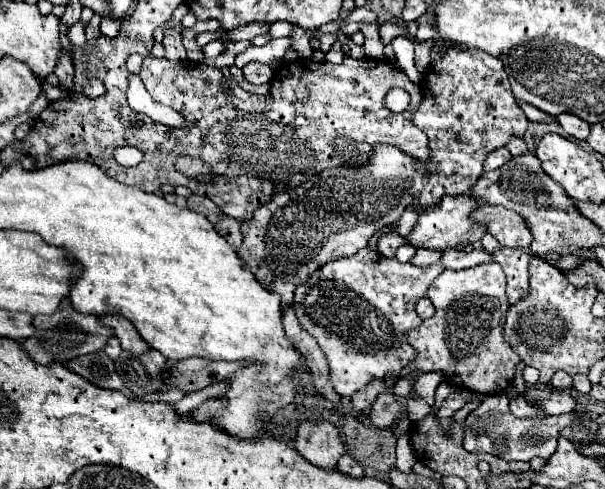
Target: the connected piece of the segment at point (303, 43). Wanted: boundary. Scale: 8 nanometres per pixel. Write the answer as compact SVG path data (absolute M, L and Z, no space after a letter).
M293 24L293 32L289 34L289 40L291 40L291 46L295 48L295 52L301 56L301 58L311 58L313 50L310 46L311 30L303 30L301 26L295 26Z

